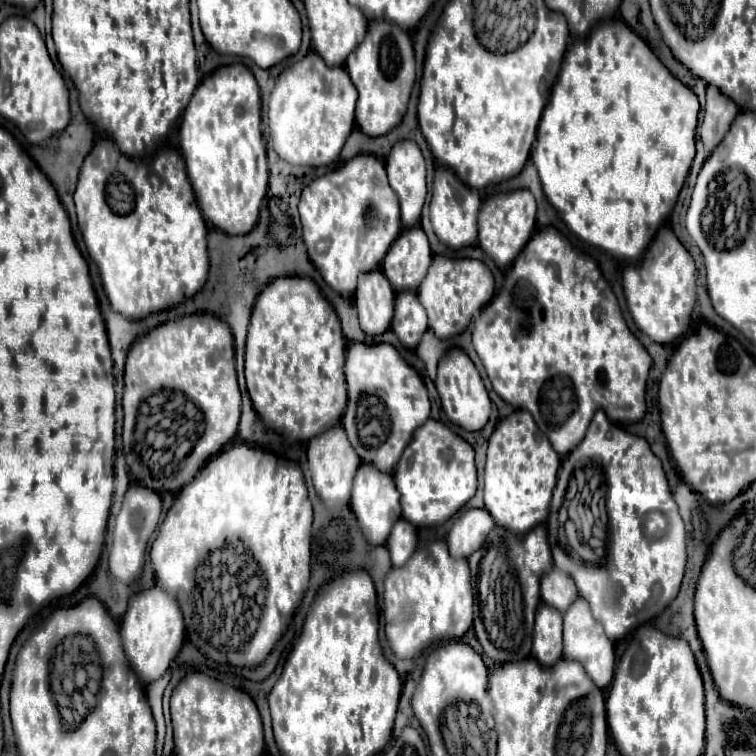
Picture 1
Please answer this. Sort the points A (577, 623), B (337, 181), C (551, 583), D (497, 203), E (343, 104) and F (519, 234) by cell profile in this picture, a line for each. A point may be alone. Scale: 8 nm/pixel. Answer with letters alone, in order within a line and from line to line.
A
B
C
D F
E

